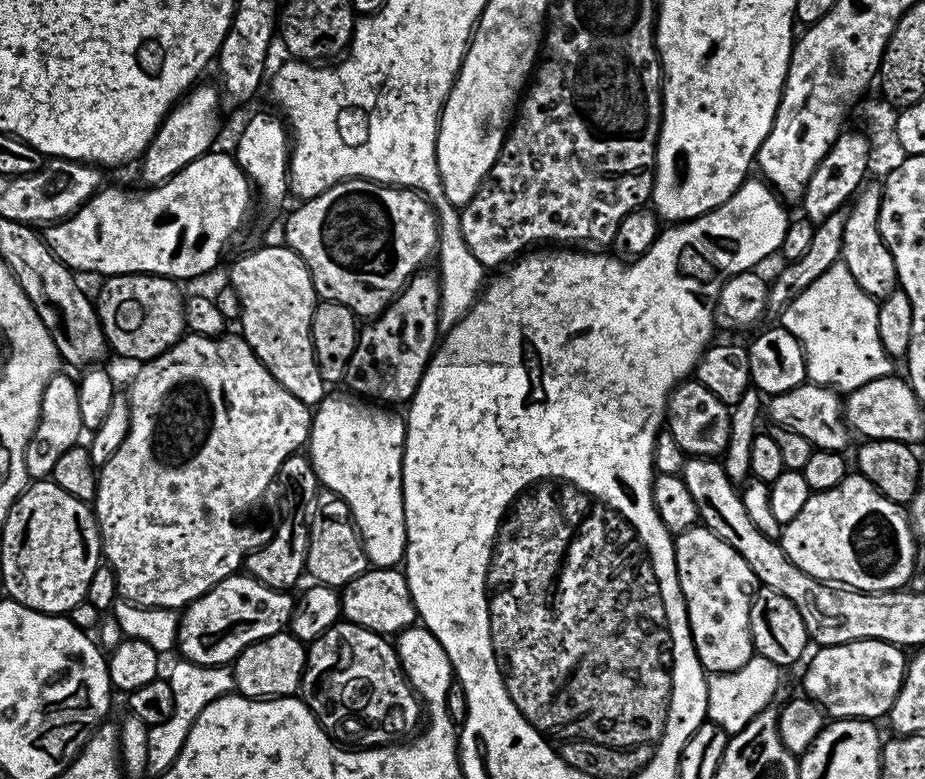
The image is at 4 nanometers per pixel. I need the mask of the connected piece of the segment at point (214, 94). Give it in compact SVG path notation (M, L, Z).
M201 83L191 89L185 98L177 103L164 117L157 128L148 147L141 155L140 180L141 185L155 186L164 180L170 179L178 170L184 168L190 162L204 155L213 147L213 140L218 128L216 120L218 116L218 100L220 104L220 92L210 84Z

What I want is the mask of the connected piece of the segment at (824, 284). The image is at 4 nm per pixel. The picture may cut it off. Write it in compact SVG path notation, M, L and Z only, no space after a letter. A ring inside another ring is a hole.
M838 262L783 309L783 328L794 334L795 339L806 340L804 359L806 376L811 383L847 394L891 373L888 371L893 361L880 337L882 313L876 304L852 277L849 265Z

